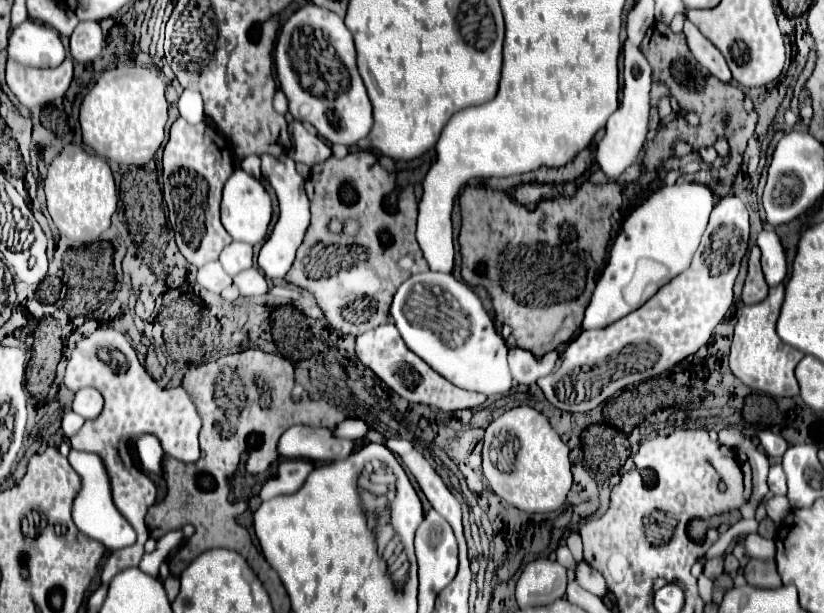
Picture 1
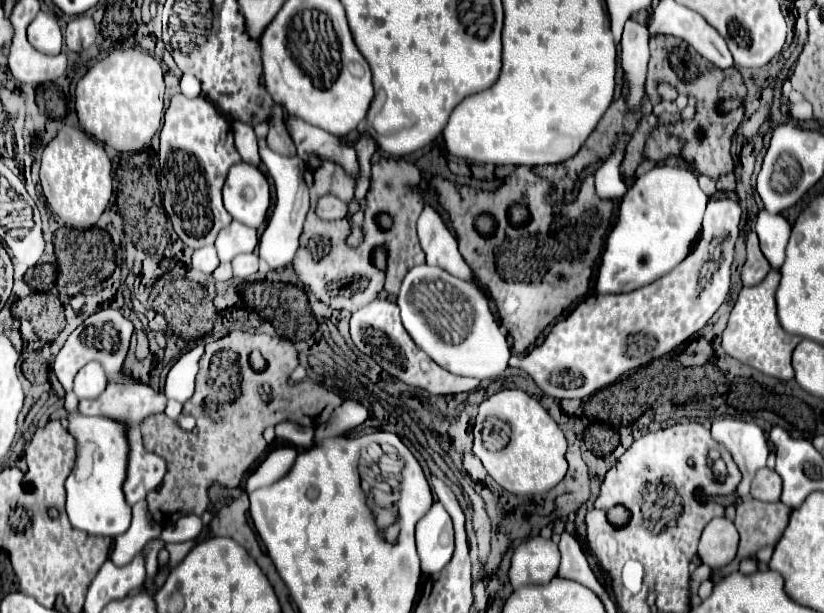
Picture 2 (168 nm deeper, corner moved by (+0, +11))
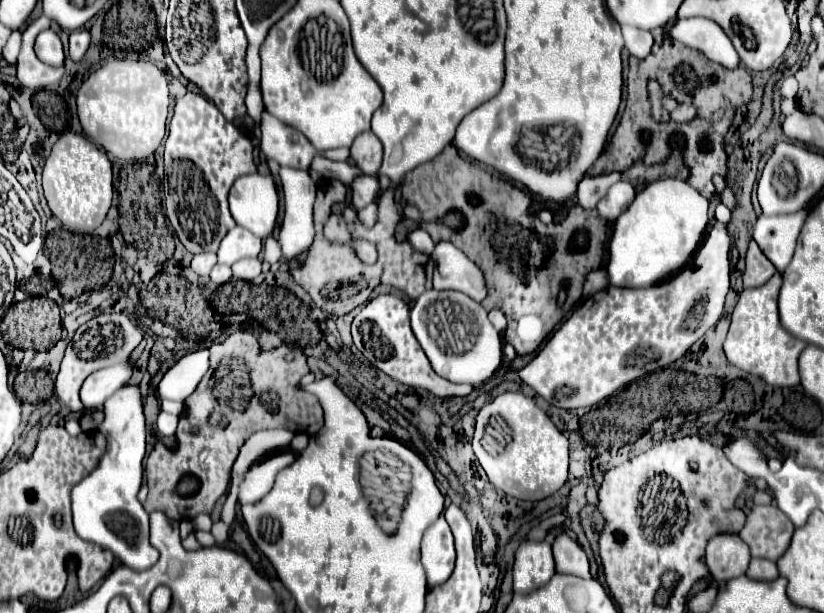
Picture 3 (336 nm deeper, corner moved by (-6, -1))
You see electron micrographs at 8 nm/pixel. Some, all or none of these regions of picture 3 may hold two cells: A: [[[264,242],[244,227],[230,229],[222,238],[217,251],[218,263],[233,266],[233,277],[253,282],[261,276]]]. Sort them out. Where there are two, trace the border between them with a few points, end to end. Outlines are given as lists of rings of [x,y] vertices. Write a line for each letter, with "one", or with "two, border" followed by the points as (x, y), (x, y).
A: two, border (260, 258), (241, 258), (231, 265)

